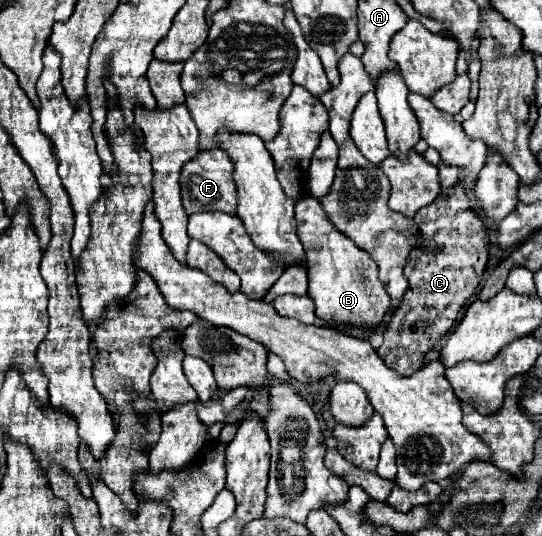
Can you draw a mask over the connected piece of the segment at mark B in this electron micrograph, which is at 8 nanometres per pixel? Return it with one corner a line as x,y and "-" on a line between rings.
313,196
301,198
301,202
297,202
297,206
295,206
295,218
297,218
299,240
303,242
305,254
309,258
309,296
315,302
317,316
323,322
331,322
331,324
377,326
383,320
385,312
389,310
391,298
379,280
379,268
377,268
375,260
371,258
371,254
365,252
363,248
359,248
351,238
347,238
343,232
339,232
333,226
333,222
325,214
319,198
313,198

